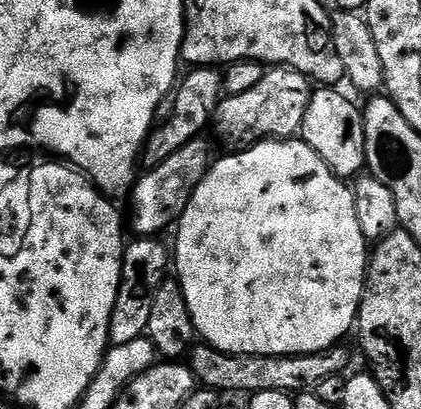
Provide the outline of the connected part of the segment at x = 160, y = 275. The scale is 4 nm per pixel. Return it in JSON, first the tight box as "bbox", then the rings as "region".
{"bbox":[109,237,171,347],"region":[[[137,237],[126,246],[125,256],[123,257],[123,269],[121,270],[121,284],[119,293],[115,297],[115,309],[113,310],[113,320],[109,326],[109,341],[114,347],[127,345],[130,341],[142,338],[148,332],[149,322],[151,321],[151,308],[155,306],[155,293],[166,281],[167,272],[171,267],[171,251],[161,244],[162,240],[157,237]]]}

